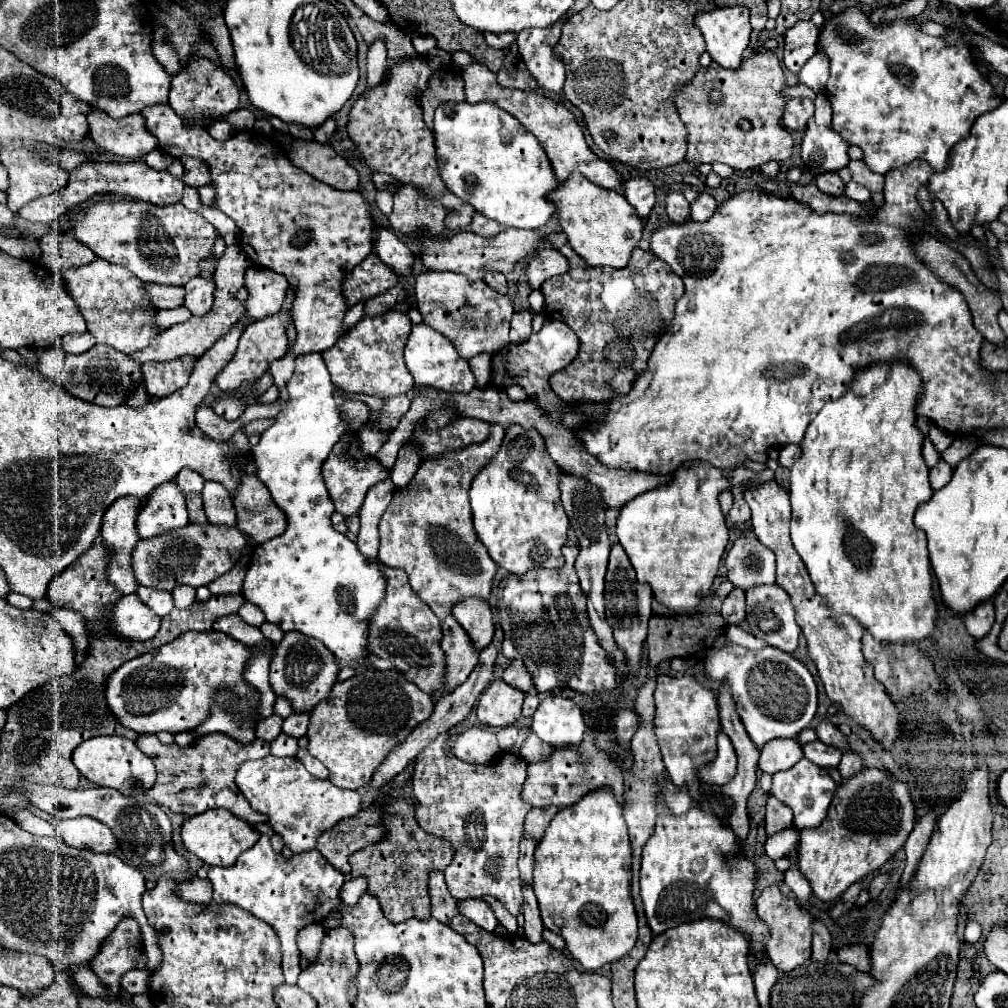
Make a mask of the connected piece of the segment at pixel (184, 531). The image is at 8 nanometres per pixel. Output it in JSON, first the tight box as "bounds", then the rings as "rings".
{"bounds":[132,523,246,591],"rings":[[[188,523],[182,529],[174,529],[162,537],[150,541],[138,541],[132,551],[132,567],[134,577],[140,585],[172,591],[176,585],[190,587],[206,587],[210,581],[228,573],[242,555],[246,547],[246,535],[234,527],[218,527],[206,525],[198,527]]]}

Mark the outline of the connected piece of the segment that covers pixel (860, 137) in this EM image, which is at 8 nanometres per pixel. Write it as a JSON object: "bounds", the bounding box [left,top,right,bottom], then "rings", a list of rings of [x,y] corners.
{"bounds":[818,7,1000,175],"rings":[[[848,7],[826,19],[820,31],[818,51],[830,59],[830,79],[824,93],[834,113],[832,129],[850,145],[858,145],[864,151],[864,163],[880,175],[914,159],[924,159],[934,171],[944,171],[950,149],[962,137],[968,137],[974,119],[996,109],[1000,103],[998,95],[994,101],[992,85],[978,73],[972,49],[962,41],[946,43],[940,37],[926,35],[918,19],[872,25],[862,9]]]}

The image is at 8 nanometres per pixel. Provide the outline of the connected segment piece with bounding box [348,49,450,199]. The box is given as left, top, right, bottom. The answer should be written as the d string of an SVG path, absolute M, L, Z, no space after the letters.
M438 49L430 53L430 61L422 59L408 59L400 61L392 67L388 81L370 91L366 91L350 111L348 121L348 135L358 145L362 157L366 159L368 167L372 171L390 173L402 183L412 183L420 191L424 191L428 197L442 199L446 185L438 173L438 161L436 161L436 145L434 135L426 127L422 119L422 109L418 107L418 93L426 87L428 77L434 73L434 69L450 63L450 53Z

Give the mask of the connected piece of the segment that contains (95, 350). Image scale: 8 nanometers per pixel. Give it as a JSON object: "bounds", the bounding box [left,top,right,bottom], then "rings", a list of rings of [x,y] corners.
{"bounds":[56,345,142,407],"rings":[[[94,345],[92,349],[80,353],[80,355],[66,355],[64,369],[56,377],[56,383],[64,387],[74,397],[80,397],[88,403],[96,403],[102,407],[116,407],[130,399],[136,385],[142,379],[142,369],[138,361],[134,361],[130,355],[120,353],[116,349],[110,349],[110,345]]]}

